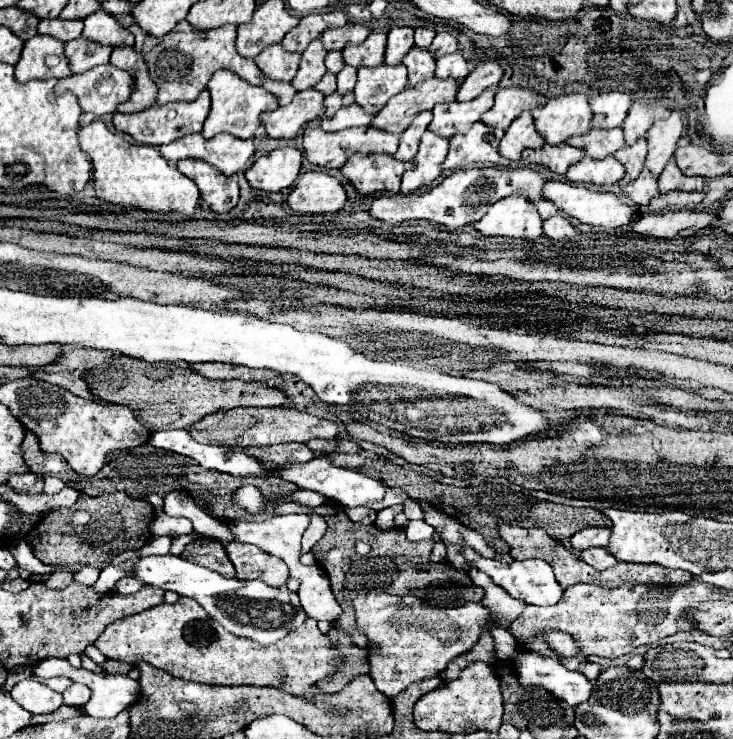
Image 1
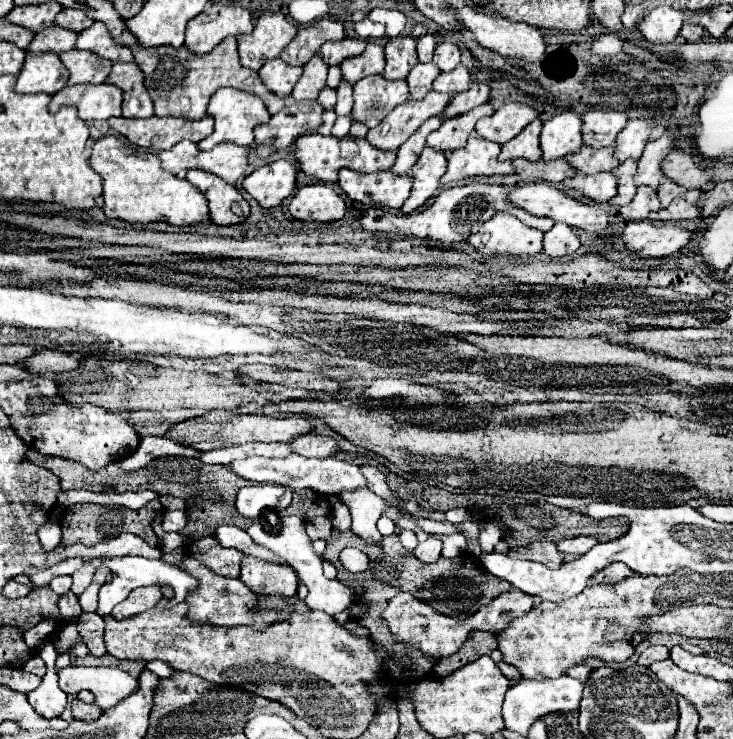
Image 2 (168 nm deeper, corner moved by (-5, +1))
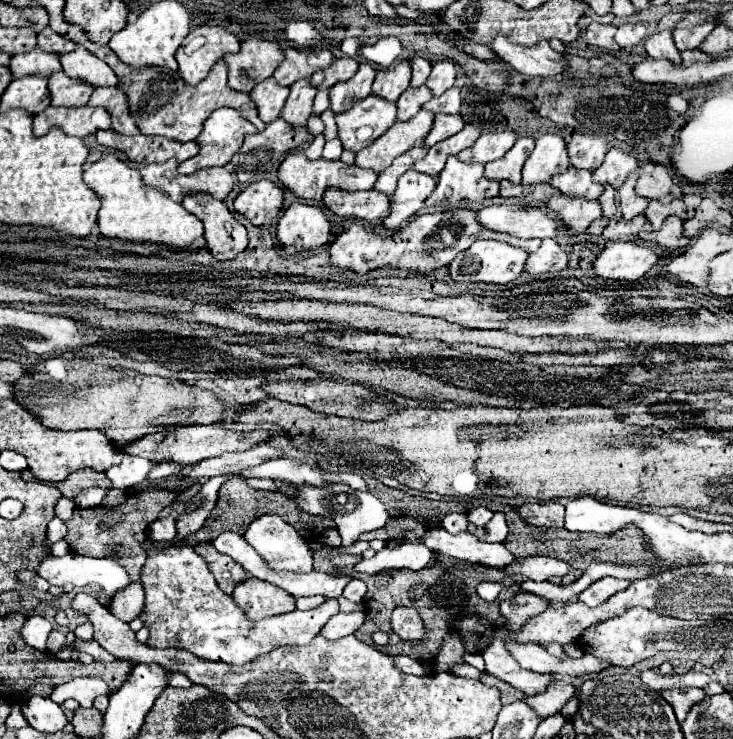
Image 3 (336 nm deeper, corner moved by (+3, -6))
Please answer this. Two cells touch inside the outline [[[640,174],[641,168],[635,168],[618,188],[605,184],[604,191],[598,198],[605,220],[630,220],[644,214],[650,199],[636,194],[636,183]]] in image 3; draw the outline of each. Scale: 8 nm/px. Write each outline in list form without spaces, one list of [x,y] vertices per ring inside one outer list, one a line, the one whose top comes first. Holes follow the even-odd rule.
[[[635,168],[632,173],[629,173],[629,176],[627,176],[627,179],[623,182],[623,185],[618,187],[620,211],[623,219],[633,219],[633,217],[639,214],[644,214],[644,211],[647,209],[650,199],[636,194],[636,183],[640,174],[641,168]]]
[[[605,184],[604,191],[598,200],[603,210],[602,217],[604,217],[605,220],[619,220],[622,218],[618,188]]]

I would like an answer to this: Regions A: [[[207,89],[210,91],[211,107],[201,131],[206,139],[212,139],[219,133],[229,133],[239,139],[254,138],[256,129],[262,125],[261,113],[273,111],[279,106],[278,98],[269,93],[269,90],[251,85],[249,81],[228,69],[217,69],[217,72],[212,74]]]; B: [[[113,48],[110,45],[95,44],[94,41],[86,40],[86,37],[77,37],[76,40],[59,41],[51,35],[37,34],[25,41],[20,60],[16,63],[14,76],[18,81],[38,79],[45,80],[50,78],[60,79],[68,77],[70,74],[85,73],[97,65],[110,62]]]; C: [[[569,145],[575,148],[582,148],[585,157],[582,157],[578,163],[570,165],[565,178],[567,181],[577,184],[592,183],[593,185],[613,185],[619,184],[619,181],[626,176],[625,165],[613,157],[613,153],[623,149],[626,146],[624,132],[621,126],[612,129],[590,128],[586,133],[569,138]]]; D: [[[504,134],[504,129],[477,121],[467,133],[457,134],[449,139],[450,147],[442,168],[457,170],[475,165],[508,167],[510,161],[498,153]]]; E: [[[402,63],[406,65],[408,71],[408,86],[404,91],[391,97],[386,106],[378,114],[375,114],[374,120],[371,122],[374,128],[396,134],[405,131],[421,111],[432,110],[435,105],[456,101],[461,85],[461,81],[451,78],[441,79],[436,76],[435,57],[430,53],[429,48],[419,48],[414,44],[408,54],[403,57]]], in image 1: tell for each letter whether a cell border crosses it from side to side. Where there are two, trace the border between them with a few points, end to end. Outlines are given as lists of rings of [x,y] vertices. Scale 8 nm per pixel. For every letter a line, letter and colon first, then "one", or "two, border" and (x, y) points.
A: one
B: two, border (65, 44), (63, 53), (68, 61), (71, 73)
C: two, border (612, 155), (610, 154), (600, 159), (585, 156)
D: one
E: two, border (435, 74), (429, 76), (416, 86), (408, 86)

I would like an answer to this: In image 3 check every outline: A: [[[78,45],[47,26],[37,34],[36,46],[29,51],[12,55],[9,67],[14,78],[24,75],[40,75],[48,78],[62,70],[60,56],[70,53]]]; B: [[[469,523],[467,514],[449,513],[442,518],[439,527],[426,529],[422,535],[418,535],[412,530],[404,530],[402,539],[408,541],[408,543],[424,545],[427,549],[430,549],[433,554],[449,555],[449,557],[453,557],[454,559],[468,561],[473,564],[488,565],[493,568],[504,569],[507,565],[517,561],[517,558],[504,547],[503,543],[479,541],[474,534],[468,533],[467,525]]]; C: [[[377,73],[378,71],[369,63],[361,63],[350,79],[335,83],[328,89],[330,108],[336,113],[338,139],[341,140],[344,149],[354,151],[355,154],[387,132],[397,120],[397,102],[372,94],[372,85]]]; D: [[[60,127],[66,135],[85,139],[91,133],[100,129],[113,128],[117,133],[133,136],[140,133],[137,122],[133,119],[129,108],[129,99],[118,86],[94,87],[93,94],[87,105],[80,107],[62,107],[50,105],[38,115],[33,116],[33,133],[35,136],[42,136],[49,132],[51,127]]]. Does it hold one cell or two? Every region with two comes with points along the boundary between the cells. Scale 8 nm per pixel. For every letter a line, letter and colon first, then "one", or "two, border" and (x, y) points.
A: two, border (36, 46), (48, 50), (60, 55)
B: two, border (440, 526), (452, 533), (466, 531)
C: two, border (371, 94), (357, 98), (347, 110), (336, 114)
D: two, border (87, 105), (100, 105), (110, 115), (112, 127)

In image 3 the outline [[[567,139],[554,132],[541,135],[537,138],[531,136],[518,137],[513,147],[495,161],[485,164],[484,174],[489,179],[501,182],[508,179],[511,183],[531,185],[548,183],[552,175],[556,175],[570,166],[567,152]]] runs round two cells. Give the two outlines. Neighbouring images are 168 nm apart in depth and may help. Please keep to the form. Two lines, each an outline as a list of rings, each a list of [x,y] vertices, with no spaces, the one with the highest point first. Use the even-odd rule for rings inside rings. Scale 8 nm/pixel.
[[[554,132],[534,138],[534,149],[527,160],[525,160],[525,164],[523,164],[522,184],[548,183],[552,179],[552,175],[566,171],[570,166],[567,145],[567,139],[559,134],[554,134]]]
[[[518,137],[513,147],[495,161],[485,164],[484,174],[489,179],[501,182],[508,179],[511,183],[522,184],[522,170],[525,160],[534,149],[534,137]]]

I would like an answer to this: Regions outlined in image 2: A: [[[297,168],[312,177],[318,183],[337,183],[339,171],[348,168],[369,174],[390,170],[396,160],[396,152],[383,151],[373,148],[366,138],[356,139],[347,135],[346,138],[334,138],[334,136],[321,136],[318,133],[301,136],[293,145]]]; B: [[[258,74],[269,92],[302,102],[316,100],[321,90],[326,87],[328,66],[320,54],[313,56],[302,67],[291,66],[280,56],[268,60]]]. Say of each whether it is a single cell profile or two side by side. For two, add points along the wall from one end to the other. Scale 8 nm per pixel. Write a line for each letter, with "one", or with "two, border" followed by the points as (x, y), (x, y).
A: one
B: two, border (302, 66), (301, 75), (294, 84), (289, 97)

